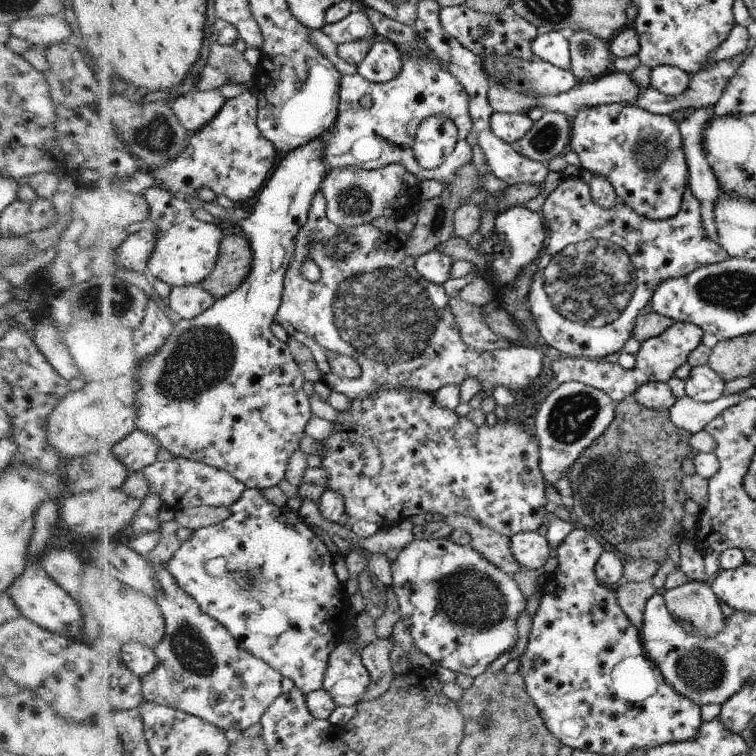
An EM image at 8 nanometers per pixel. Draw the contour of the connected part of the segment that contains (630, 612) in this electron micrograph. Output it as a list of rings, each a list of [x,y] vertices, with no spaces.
[[[622,582],[617,588],[619,605],[623,607],[624,614],[631,619],[632,626],[641,630],[643,625],[643,612],[647,602],[655,596],[658,590],[652,582],[639,583]]]

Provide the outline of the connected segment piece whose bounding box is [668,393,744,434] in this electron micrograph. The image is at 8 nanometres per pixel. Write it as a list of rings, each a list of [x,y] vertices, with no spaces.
[[[736,393],[721,396],[719,399],[709,403],[701,403],[686,395],[669,408],[670,414],[668,416],[670,416],[674,426],[694,434],[704,430],[706,424],[714,420],[718,414],[722,414],[723,410],[743,400],[740,394]]]

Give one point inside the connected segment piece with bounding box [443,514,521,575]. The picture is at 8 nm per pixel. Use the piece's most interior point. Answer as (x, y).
(495, 547)

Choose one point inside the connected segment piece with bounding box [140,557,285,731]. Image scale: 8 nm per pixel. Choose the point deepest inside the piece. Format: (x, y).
(204, 669)

